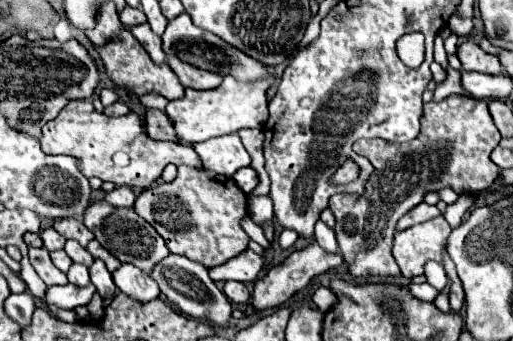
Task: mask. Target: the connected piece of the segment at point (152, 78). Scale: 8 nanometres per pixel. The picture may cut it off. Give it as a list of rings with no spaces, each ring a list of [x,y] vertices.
[[[123,30],[117,38],[109,40],[103,48],[97,48],[97,52],[101,54],[101,58],[105,62],[105,68],[107,68],[109,76],[113,78],[113,82],[125,86],[135,96],[143,96],[143,94],[155,92],[155,94],[165,96],[167,100],[177,100],[177,98],[181,98],[185,94],[185,88],[177,80],[175,72],[167,64],[161,64],[161,66],[153,64],[153,60],[145,52],[145,48],[133,38],[133,34],[129,30]]]

